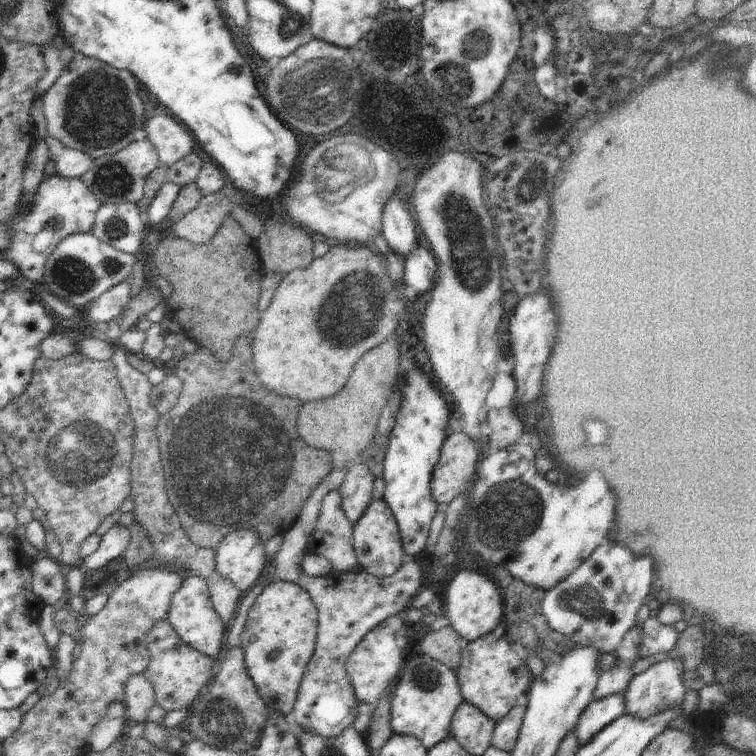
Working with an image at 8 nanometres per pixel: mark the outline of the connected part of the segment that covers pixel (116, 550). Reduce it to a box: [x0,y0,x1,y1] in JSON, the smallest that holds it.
[83,523,130,570]

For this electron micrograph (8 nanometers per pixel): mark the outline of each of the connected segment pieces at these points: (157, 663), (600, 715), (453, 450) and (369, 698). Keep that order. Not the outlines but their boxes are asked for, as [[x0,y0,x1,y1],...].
[[143,620,217,712],[576,693,624,746],[430,426,481,505],[346,615,410,703]]

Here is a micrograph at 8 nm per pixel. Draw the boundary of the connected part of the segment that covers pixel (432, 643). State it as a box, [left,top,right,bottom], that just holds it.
[420,623,464,673]

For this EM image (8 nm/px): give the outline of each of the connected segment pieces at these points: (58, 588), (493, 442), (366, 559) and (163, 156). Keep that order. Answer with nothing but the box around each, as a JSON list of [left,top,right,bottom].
[[31,553,65,606],[483,406,524,454],[353,500,406,577],[143,114,194,166]]

